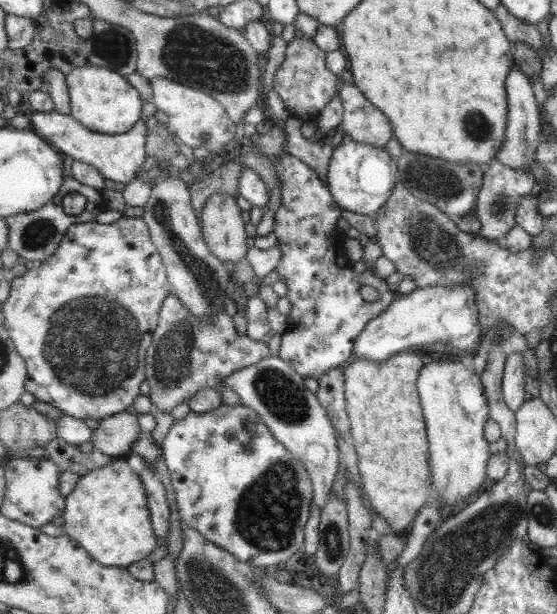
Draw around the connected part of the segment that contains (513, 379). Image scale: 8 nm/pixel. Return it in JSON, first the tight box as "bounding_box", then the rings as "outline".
{"bounding_box":[501,352,527,410],"outline":[[[508,352],[502,377],[501,392],[509,410],[517,409],[527,400],[525,392],[525,362],[522,352]]]}

